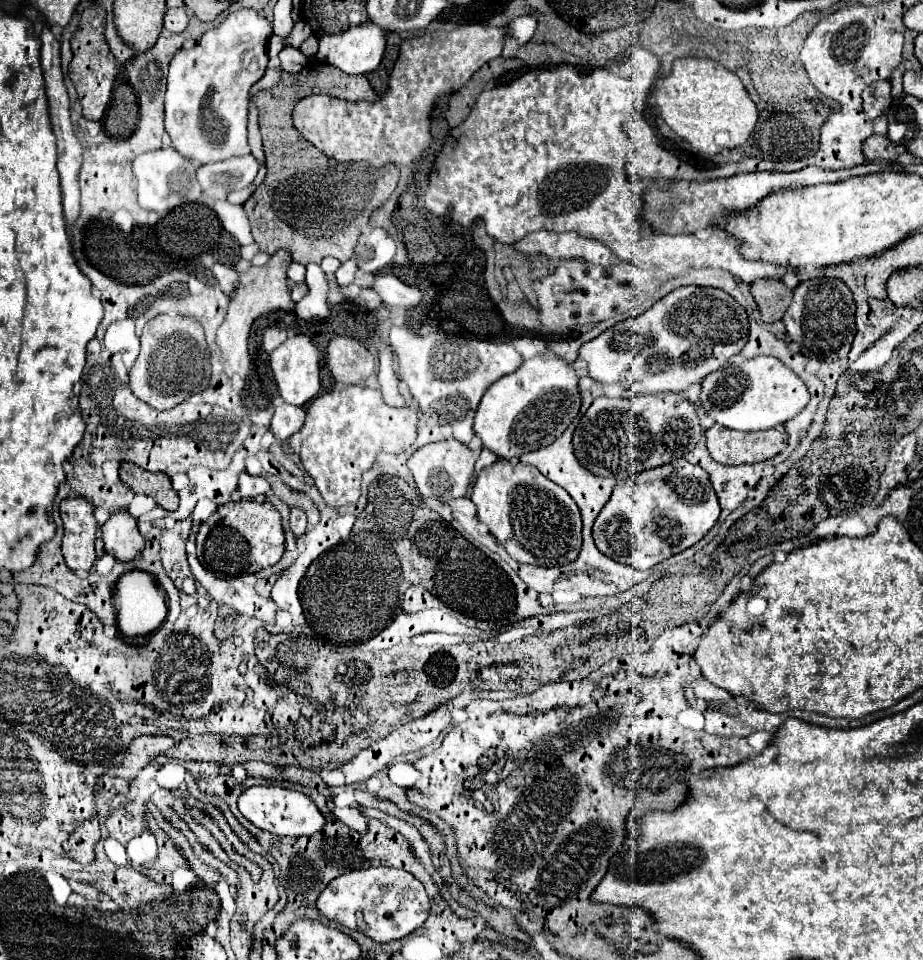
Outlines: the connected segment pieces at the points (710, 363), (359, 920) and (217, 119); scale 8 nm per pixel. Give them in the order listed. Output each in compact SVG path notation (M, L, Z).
M681 286L671 294L655 302L647 312L617 322L613 328L605 330L597 338L585 342L579 348L579 360L587 364L587 374L601 384L621 384L633 392L641 394L661 394L661 392L681 392L689 384L701 382L707 374L723 368L731 356L735 356L749 336L745 310L723 290L703 288L703 286Z
M365 868L345 872L327 884L319 894L315 908L325 918L357 930L371 940L385 944L393 940L403 940L407 934L423 926L429 916L429 898L423 884L405 870L399 868Z
M239 10L229 14L227 20L217 28L207 30L191 50L179 50L173 56L165 92L165 130L171 136L173 148L181 156L199 164L207 164L251 154L247 144L247 110L251 98L249 90L267 68L267 40L271 34L273 26L259 12Z

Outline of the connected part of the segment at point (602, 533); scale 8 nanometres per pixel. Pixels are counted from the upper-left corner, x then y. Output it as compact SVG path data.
M679 458L671 464L639 472L627 478L623 486L615 486L593 524L593 540L615 562L649 570L697 544L715 526L719 512L721 508L707 472Z

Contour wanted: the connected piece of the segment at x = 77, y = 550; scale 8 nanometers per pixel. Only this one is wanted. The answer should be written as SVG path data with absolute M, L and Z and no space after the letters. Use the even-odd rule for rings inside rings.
M67 498L61 502L61 518L65 526L63 556L73 572L89 572L95 562L95 538L97 520L93 516L93 504L83 498Z

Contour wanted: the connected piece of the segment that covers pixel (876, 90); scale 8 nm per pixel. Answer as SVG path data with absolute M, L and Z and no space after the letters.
M879 80L863 90L863 112L869 120L879 118L891 106L891 84L889 80Z

